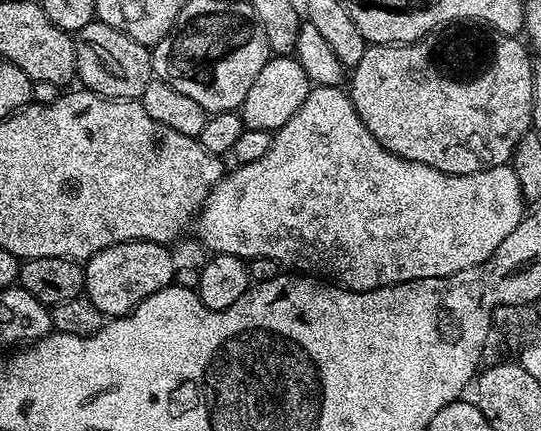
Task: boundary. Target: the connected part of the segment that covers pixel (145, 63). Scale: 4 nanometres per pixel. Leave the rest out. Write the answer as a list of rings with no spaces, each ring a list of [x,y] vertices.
[[[94,20],[76,31],[73,47],[77,61],[76,77],[79,82],[81,78],[80,85],[103,98],[140,99],[141,93],[154,77],[150,47],[131,40],[131,36],[102,22]]]

